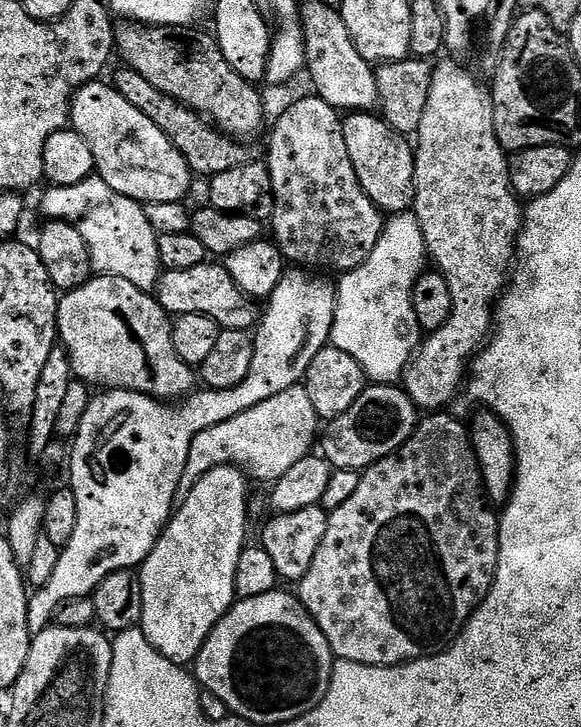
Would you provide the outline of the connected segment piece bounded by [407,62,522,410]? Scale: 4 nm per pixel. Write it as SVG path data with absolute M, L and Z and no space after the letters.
M452 62L452 65L444 64L441 68L437 67L432 74L432 85L430 86L430 98L426 102L426 114L422 114L420 131L414 140L414 155L416 158L416 177L414 178L414 215L420 224L420 230L424 235L424 242L428 246L428 254L431 263L446 278L446 286L450 286L450 292L454 292L452 299L452 308L454 318L449 318L437 332L431 333L419 345L418 351L413 355L412 361L408 363L407 368L412 371L412 393L408 395L412 403L420 410L444 410L448 403L456 396L456 391L461 391L462 385L466 380L466 373L470 368L470 361L467 360L466 354L475 357L481 351L477 344L472 344L474 340L482 338L482 332L486 326L486 316L494 316L494 312L486 312L486 300L498 291L498 286L502 286L502 278L510 278L510 271L514 264L514 257L518 252L518 240L522 227L522 204L515 192L512 191L510 174L508 173L509 157L506 155L504 148L498 142L496 131L494 130L494 110L492 109L492 97L487 91L480 89L480 84L473 73L465 70L459 63Z

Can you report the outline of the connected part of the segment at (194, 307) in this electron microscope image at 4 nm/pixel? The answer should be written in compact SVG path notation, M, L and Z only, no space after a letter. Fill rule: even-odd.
M205 262L194 266L190 270L168 270L161 275L154 295L164 308L164 311L173 317L186 314L202 314L209 316L221 329L243 328L251 329L257 323L258 310L251 301L237 287L227 267L220 262ZM212 263L212 264L211 264Z

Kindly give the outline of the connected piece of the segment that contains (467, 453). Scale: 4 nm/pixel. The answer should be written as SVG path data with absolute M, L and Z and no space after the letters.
M428 414L428 416L419 421L416 425L416 431L413 432L412 437L404 443L391 456L382 458L377 464L372 464L369 468L363 469L360 481L358 482L358 490L354 490L354 494L347 499L346 503L342 506L338 506L338 510L331 512L328 518L328 525L326 526L326 538L322 538L322 546L318 546L318 554L314 554L314 562L310 562L310 570L303 578L298 582L298 599L304 608L307 610L309 616L319 628L322 630L322 634L326 638L326 642L332 648L332 655L336 660L349 660L350 662L358 662L359 664L365 664L371 668L389 668L395 664L409 664L411 660L422 660L426 656L434 656L438 652L444 651L457 636L460 635L460 631L464 628L464 623L471 618L472 613L476 611L476 607L488 597L488 591L490 586L494 582L496 577L496 567L498 566L498 550L500 549L500 516L496 512L493 505L490 503L486 489L484 487L484 475L480 472L480 463L476 457L475 450L472 449L472 437L467 427L463 428L458 421L452 416L444 416L448 414Z

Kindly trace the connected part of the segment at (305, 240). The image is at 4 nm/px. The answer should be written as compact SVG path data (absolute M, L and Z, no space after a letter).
M315 94L294 101L276 120L272 141L268 144L266 163L274 198L270 225L276 235L274 243L285 261L292 263L293 260L296 263L293 265L301 269L319 270L324 274L343 274L362 266L370 250L374 250L386 220L375 202L362 190L358 174L354 174L354 166L346 150L341 113Z

